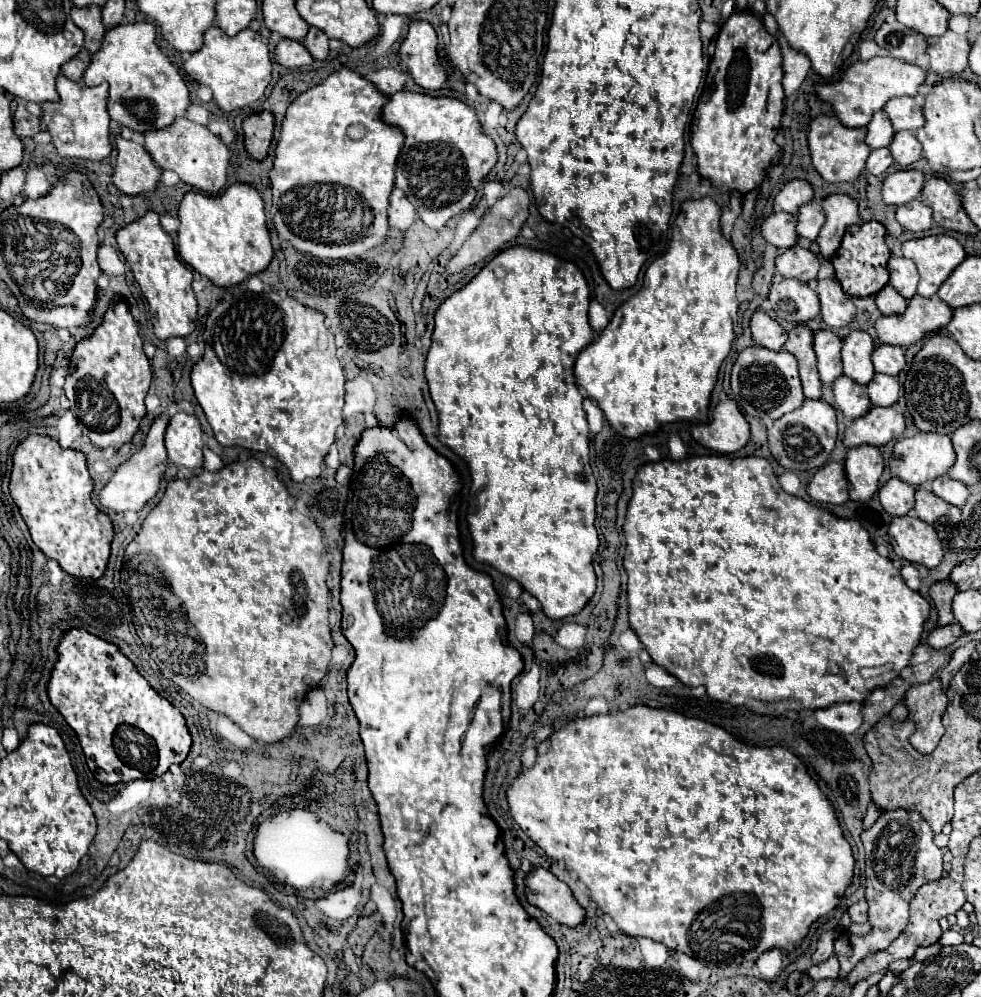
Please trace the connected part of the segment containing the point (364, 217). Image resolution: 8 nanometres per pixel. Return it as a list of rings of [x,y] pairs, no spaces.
[[[343,68],[339,72],[333,72],[325,82],[321,82],[315,88],[309,88],[307,92],[299,94],[287,108],[287,114],[283,118],[281,124],[281,136],[275,148],[275,158],[273,158],[273,168],[269,172],[271,178],[271,190],[273,190],[273,228],[277,230],[279,238],[289,242],[297,252],[309,254],[313,258],[321,258],[321,260],[333,260],[333,258],[357,258],[363,252],[367,252],[369,248],[385,242],[389,224],[387,224],[387,208],[389,208],[389,196],[393,190],[393,182],[395,182],[395,162],[403,144],[403,132],[395,126],[389,126],[381,120],[381,108],[385,106],[387,98],[373,86],[369,84],[363,76],[359,76],[357,72]]]

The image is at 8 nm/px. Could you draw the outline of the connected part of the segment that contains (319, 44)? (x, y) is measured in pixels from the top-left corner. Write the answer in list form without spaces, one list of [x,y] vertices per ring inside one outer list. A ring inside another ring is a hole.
[[[309,26],[309,32],[307,36],[303,38],[303,46],[311,52],[311,56],[315,60],[325,60],[327,54],[329,54],[329,38],[325,36],[325,32],[321,32],[319,28],[313,28]]]

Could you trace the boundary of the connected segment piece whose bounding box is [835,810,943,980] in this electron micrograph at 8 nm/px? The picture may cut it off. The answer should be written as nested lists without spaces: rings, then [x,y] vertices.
[[[893,810],[881,814],[869,830],[861,832],[861,842],[867,854],[865,900],[869,904],[871,932],[863,936],[845,934],[835,940],[835,956],[841,964],[837,980],[845,980],[863,958],[885,950],[905,930],[911,898],[923,884],[939,880],[943,872],[943,852],[933,844],[933,832],[917,812]]]

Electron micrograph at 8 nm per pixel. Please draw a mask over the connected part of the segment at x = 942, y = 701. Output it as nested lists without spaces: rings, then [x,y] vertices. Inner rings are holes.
[[[939,678],[931,682],[911,686],[905,694],[905,702],[909,708],[909,718],[917,724],[917,732],[911,736],[911,744],[917,750],[933,752],[943,736],[941,712],[945,712],[947,704],[947,686],[941,684]]]

